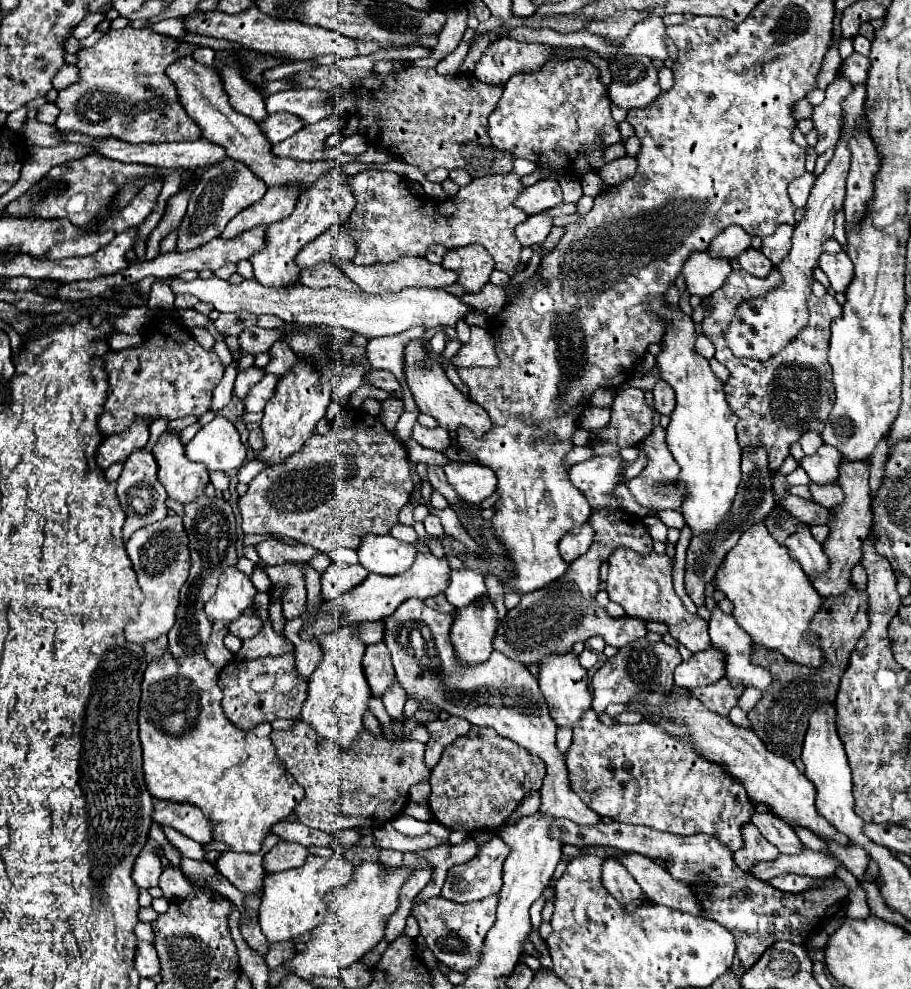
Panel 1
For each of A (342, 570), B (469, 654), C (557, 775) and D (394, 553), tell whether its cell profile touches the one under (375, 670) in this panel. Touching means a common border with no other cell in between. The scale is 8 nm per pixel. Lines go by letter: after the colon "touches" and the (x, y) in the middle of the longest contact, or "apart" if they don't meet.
A: apart
B: apart
C: touches (390, 658)
D: apart

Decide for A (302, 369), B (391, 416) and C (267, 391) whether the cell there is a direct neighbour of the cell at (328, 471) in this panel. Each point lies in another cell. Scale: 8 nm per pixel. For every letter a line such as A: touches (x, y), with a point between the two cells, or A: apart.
A: touches (293, 454)
B: touches (386, 428)
C: apart

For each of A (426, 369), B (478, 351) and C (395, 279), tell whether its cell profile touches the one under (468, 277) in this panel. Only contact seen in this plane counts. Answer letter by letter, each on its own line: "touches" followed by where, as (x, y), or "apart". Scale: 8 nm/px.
A: apart
B: apart
C: touches (450, 270)

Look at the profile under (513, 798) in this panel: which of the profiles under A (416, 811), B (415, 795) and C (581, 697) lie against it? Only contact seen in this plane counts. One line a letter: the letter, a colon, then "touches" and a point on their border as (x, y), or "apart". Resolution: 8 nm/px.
A: touches (430, 811)
B: touches (430, 792)
C: apart

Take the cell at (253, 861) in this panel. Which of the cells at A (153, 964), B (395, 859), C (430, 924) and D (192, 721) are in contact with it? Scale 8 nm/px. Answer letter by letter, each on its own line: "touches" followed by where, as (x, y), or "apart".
A: apart
B: apart
C: apart
D: touches (252, 852)

